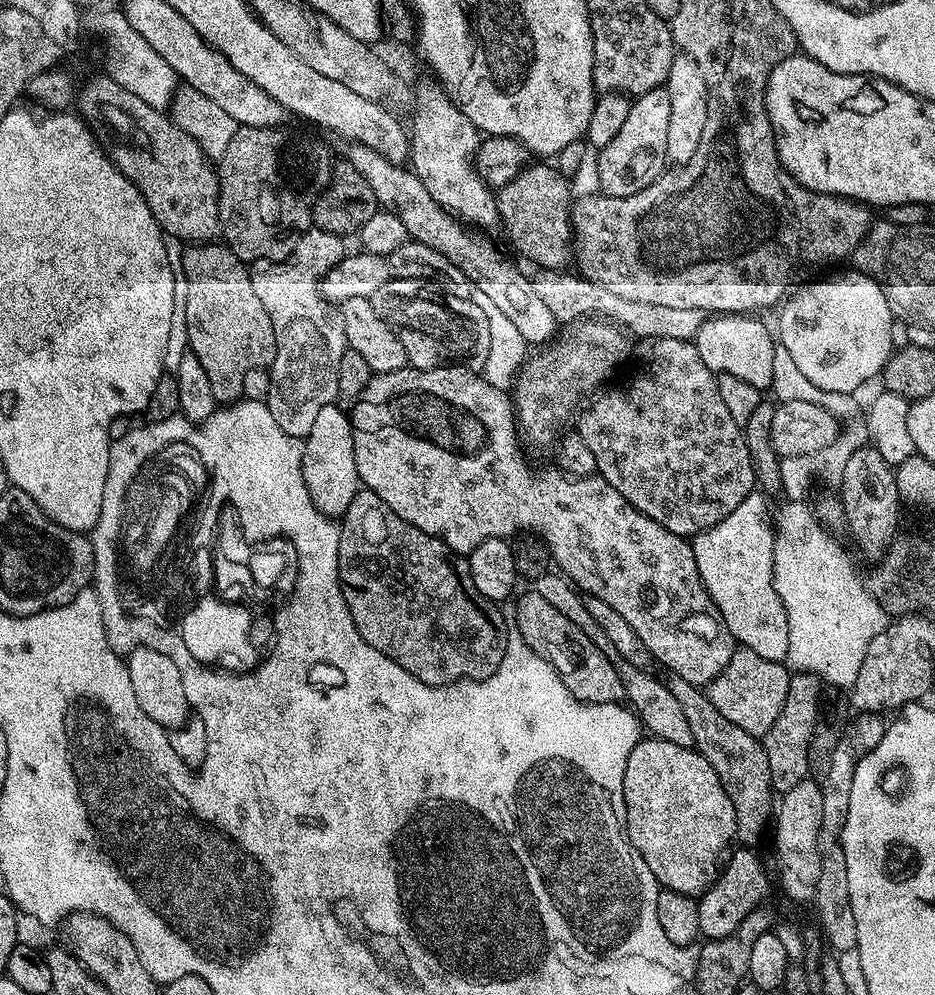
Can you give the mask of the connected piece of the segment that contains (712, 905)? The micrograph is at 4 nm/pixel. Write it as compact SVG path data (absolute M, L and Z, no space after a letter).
M737 847L727 857L718 879L699 897L698 926L701 937L721 940L744 921L746 914L750 914L765 903L764 899L768 896L768 876L764 873L759 858L752 852L755 851L751 847Z

